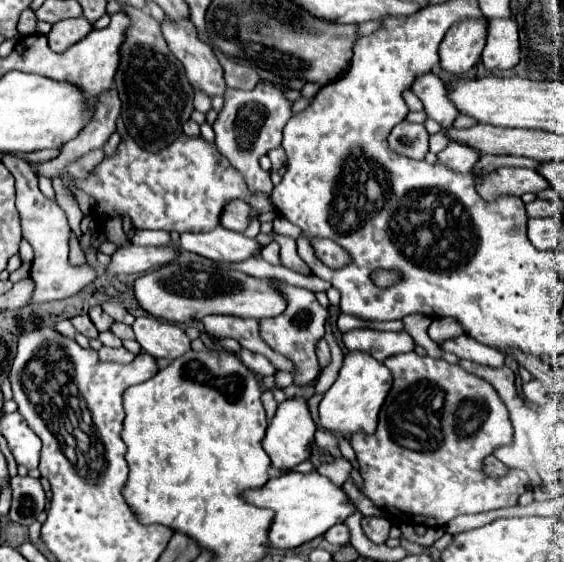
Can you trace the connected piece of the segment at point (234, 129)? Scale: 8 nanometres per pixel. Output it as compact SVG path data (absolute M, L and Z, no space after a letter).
M259 82L253 90L227 90L225 106L219 112L217 122L213 124L215 130L215 146L229 160L229 164L239 170L247 182L249 192L263 192L271 194L273 184L269 180L269 172L261 170L259 158L267 154L271 148L281 146L281 132L287 120L291 118L291 102L283 98L283 92L267 82Z

